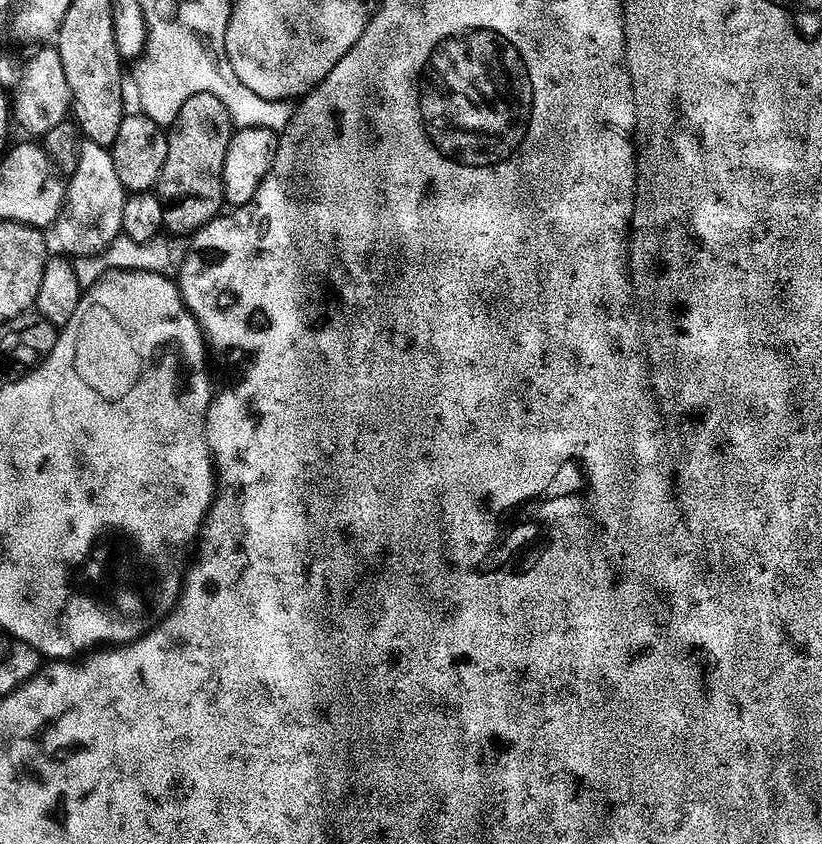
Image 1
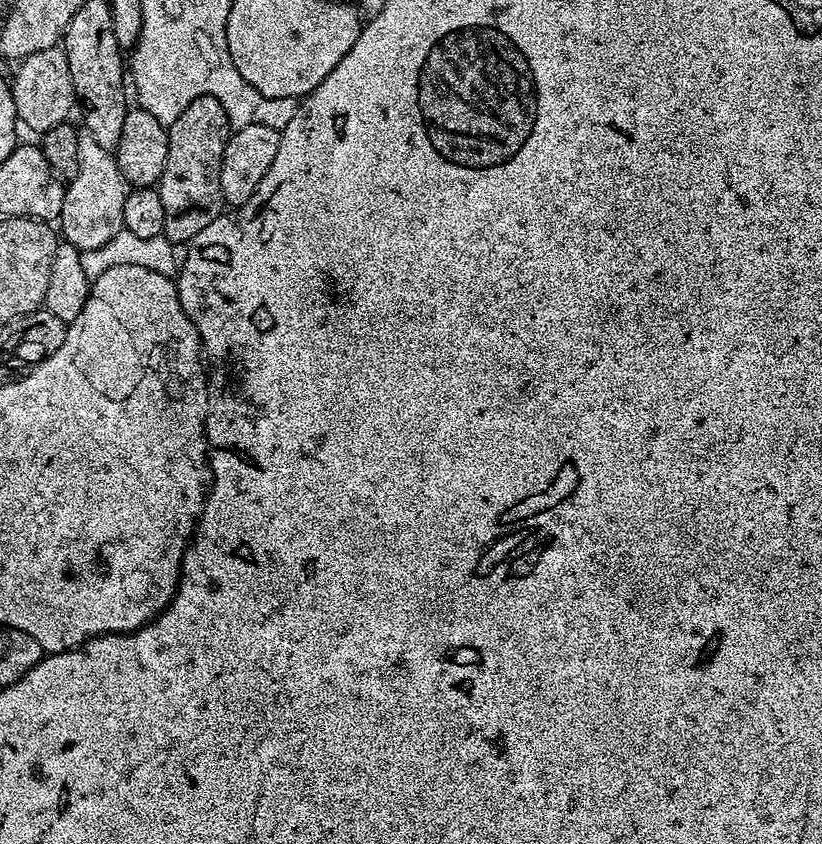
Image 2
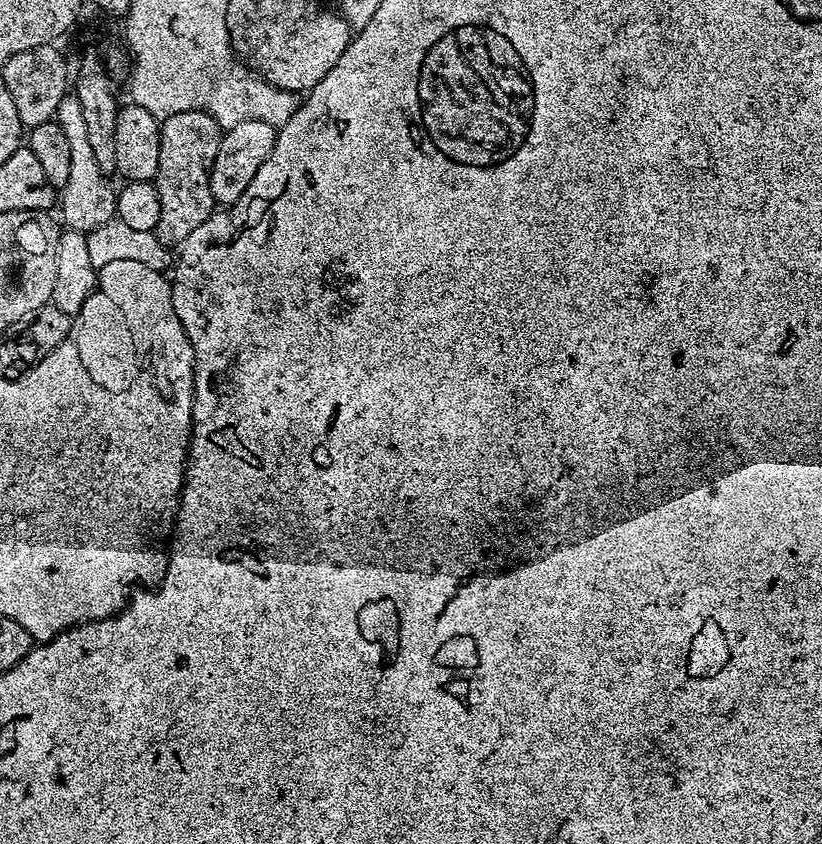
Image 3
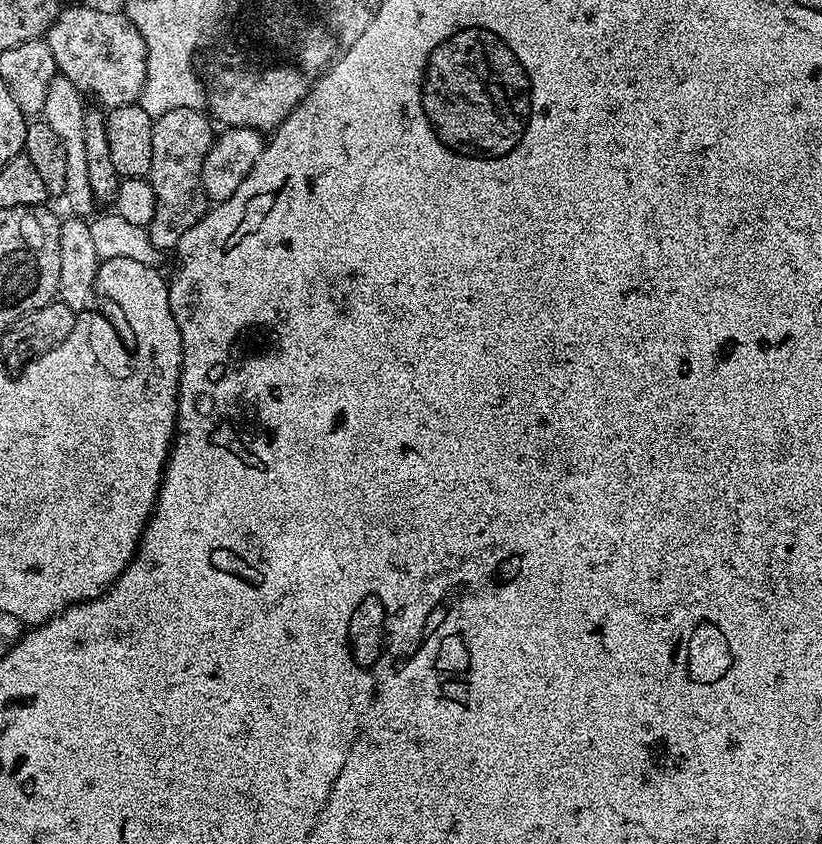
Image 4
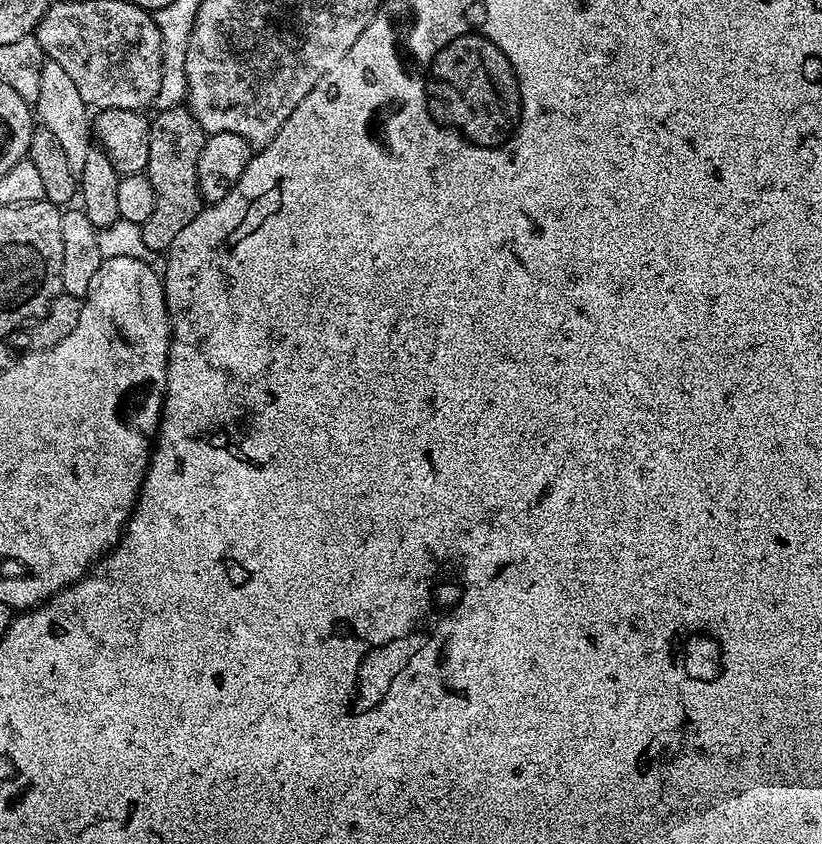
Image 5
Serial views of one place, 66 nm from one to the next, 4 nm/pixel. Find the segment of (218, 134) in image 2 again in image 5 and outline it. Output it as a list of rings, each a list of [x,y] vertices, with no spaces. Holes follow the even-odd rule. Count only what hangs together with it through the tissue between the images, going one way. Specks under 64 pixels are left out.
[[[187,107],[159,109],[150,120],[150,158],[146,174],[154,186],[154,211],[150,218],[140,225],[142,239],[152,254],[167,253],[168,248],[178,238],[178,233],[190,226],[200,213],[202,197],[198,186],[198,158],[206,133]]]

